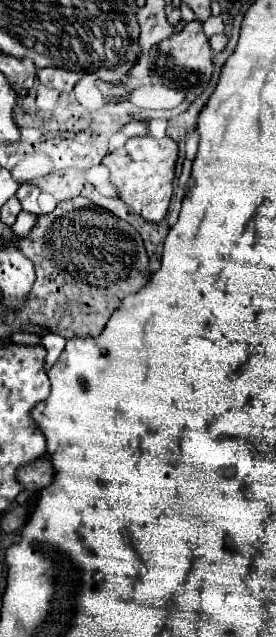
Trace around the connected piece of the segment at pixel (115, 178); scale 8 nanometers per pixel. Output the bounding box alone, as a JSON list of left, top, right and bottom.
[103,137,179,223]

